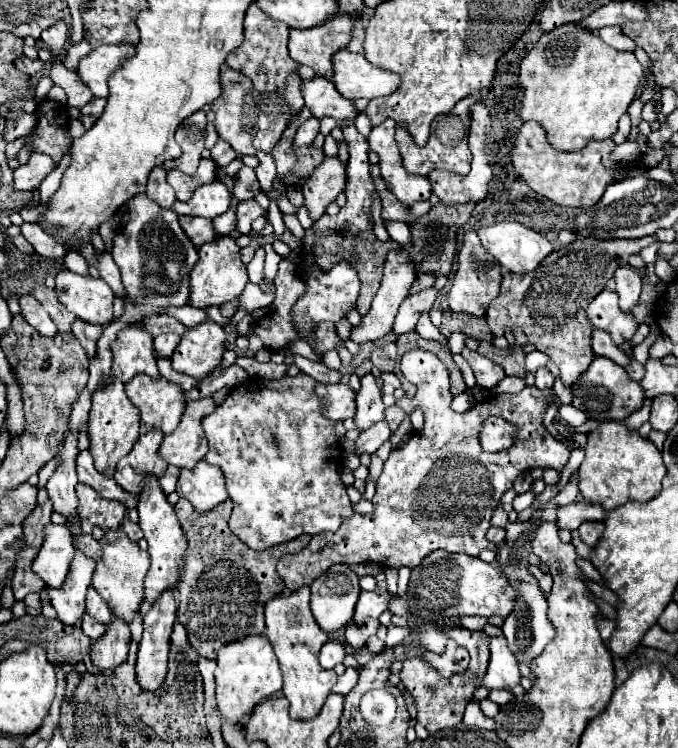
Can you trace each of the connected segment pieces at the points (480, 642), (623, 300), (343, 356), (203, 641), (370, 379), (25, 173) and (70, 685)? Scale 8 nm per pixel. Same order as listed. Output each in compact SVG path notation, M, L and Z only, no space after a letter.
M454 628L454 640L464 646L468 652L470 652L470 666L466 672L450 678L450 680L444 680L440 678L422 658L410 658L404 662L404 668L400 672L400 678L402 678L402 686L406 690L410 690L410 694L414 696L414 702L418 706L418 722L430 732L438 732L442 728L452 728L456 726L458 722L462 722L462 714L464 714L464 708L466 704L472 700L472 692L482 684L482 676L486 674L486 668L488 668L488 644L490 644L490 638L484 634L484 632L472 632L472 630L466 630L466 628Z
M622 266L616 270L614 280L616 280L618 306L622 306L622 312L630 312L630 308L638 302L642 278L630 266Z
M334 324L318 326L318 332L314 334L314 348L316 348L316 352L322 352L322 354L326 354L328 350L336 350L343 365L350 364L353 359L352 354L344 346L344 342L338 338Z
M184 498L174 510L188 538L186 568L178 584L178 622L186 628L196 652L214 660L218 648L230 640L264 634L264 606L284 590L284 580L276 572L278 556L272 556L270 550L256 552L230 532L230 498L206 514L192 512L192 504Z
M366 374L362 378L362 388L356 394L356 416L354 422L360 430L366 430L374 426L378 420L384 418L384 404L382 404L382 392L376 386L376 378L372 374Z
M30 154L30 162L14 170L14 190L36 190L40 182L54 170L54 162L46 154Z
M58 664L58 666L66 672L66 694L64 694L64 698L72 698L72 694L74 694L82 676L70 664Z

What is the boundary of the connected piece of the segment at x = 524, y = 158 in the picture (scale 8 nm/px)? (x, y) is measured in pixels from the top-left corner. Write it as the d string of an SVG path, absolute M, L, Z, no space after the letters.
M524 122L516 136L514 148L510 150L510 158L518 176L536 194L548 198L558 206L590 208L602 198L606 186L614 182L614 162L610 160L610 152L614 146L616 144L610 138L606 138L600 142L590 142L580 152L558 152L548 144L546 132L538 122Z

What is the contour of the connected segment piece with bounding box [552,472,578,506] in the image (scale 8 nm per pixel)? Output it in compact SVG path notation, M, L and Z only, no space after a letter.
M574 472L574 474L572 474L572 480L552 498L552 504L564 506L566 502L574 502L576 496L578 496L578 474Z

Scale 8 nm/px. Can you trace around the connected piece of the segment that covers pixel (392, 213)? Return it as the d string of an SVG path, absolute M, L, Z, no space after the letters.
M372 166L370 168L370 174L372 174L372 180L374 180L374 188L376 188L376 192L382 198L382 218L384 220L402 220L406 224L414 222L416 218L410 216L408 208L404 204L400 204L398 198L390 190L386 190L384 180L380 178L380 168L378 166Z

